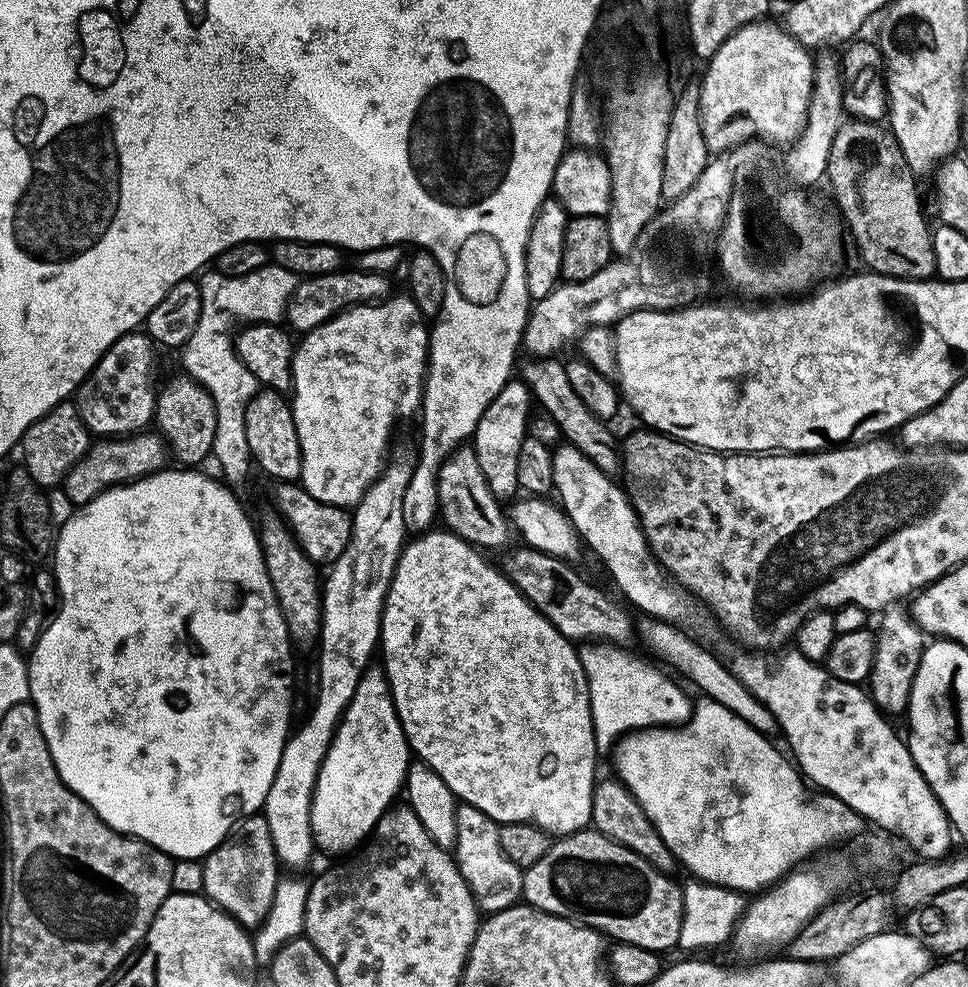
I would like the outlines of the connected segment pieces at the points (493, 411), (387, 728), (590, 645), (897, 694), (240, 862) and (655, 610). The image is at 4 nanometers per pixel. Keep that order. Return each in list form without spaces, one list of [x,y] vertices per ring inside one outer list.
[[[509,382],[505,388],[498,390],[494,402],[486,406],[486,414],[478,418],[476,435],[470,441],[471,447],[476,450],[478,466],[482,466],[482,474],[486,474],[490,490],[501,502],[517,499],[521,491],[518,482],[518,450],[522,450],[522,442],[528,435],[528,423],[533,408],[534,397],[529,392],[528,385],[523,382]]]
[[[370,666],[362,674],[358,690],[354,690],[354,698],[350,698],[350,706],[346,706],[344,717],[340,720],[340,725],[337,726],[334,738],[330,742],[330,750],[326,750],[326,758],[318,770],[310,810],[313,845],[319,851],[321,848],[322,851],[336,856],[332,858],[340,858],[359,849],[375,833],[376,824],[384,817],[384,813],[393,807],[395,800],[392,799],[396,795],[401,795],[409,763],[408,740],[404,737],[396,713],[388,676],[384,673],[383,667]]]
[[[584,642],[579,645],[582,670],[586,674],[588,693],[590,694],[590,710],[592,725],[596,731],[596,747],[611,749],[621,736],[637,732],[639,728],[655,728],[657,726],[679,726],[692,717],[693,701],[672,680],[667,680],[655,663],[647,664],[640,656],[631,656],[627,647],[607,642]]]
[[[893,606],[879,613],[880,632],[878,628],[875,633],[876,649],[872,659],[872,670],[866,681],[867,691],[876,707],[886,714],[907,713],[914,676],[918,673],[919,662],[922,661],[926,645],[925,633],[912,621],[911,611],[907,607],[900,607],[904,606]]]
[[[263,815],[245,816],[237,823],[234,831],[220,847],[203,857],[204,891],[216,907],[221,908],[229,916],[244,925],[245,929],[256,930],[270,914],[274,902],[276,884],[282,879],[282,868],[276,859],[276,851],[270,838],[270,830],[266,826]]]
[[[567,442],[561,443],[553,451],[552,461],[552,487],[555,495],[560,495],[558,503],[575,526],[587,551],[589,548],[604,563],[609,578],[621,592],[619,595],[637,613],[644,612],[640,614],[645,617],[665,620],[667,624],[683,628],[685,632],[704,642],[714,639],[716,628],[718,629],[716,617],[702,601],[666,575],[664,567],[656,559],[644,536],[640,519],[636,517],[627,491],[617,481],[616,485],[609,473],[598,470],[598,466],[594,466],[594,462],[590,462],[590,458],[582,454],[582,450]]]

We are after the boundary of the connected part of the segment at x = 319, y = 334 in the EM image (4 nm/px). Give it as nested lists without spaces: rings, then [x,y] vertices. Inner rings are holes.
[[[407,294],[387,298],[374,304],[353,304],[352,307],[337,312],[326,322],[322,322],[314,330],[303,333],[295,345],[292,360],[292,391],[290,403],[292,406],[292,417],[294,418],[294,430],[298,430],[298,446],[302,450],[302,470],[300,471],[299,483],[318,502],[326,502],[330,506],[351,509],[359,501],[362,490],[369,488],[377,480],[380,473],[386,467],[388,456],[388,443],[392,440],[392,431],[396,428],[399,420],[407,416],[415,417],[421,411],[424,399],[424,377],[428,374],[428,338],[430,335],[429,325],[426,318],[418,310],[418,306]]]

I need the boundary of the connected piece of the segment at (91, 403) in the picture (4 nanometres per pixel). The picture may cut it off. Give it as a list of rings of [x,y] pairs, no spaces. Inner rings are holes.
[[[139,331],[118,338],[74,393],[82,422],[96,438],[127,438],[145,431],[156,415],[156,352],[151,336]]]

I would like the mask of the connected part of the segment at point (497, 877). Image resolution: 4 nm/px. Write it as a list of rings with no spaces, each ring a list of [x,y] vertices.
[[[461,803],[456,810],[458,822],[458,838],[454,849],[456,867],[460,869],[462,878],[468,883],[476,906],[481,913],[491,914],[498,910],[506,910],[517,903],[524,895],[524,872],[502,854],[502,842],[498,842],[500,825],[491,820],[485,812],[474,806]]]

